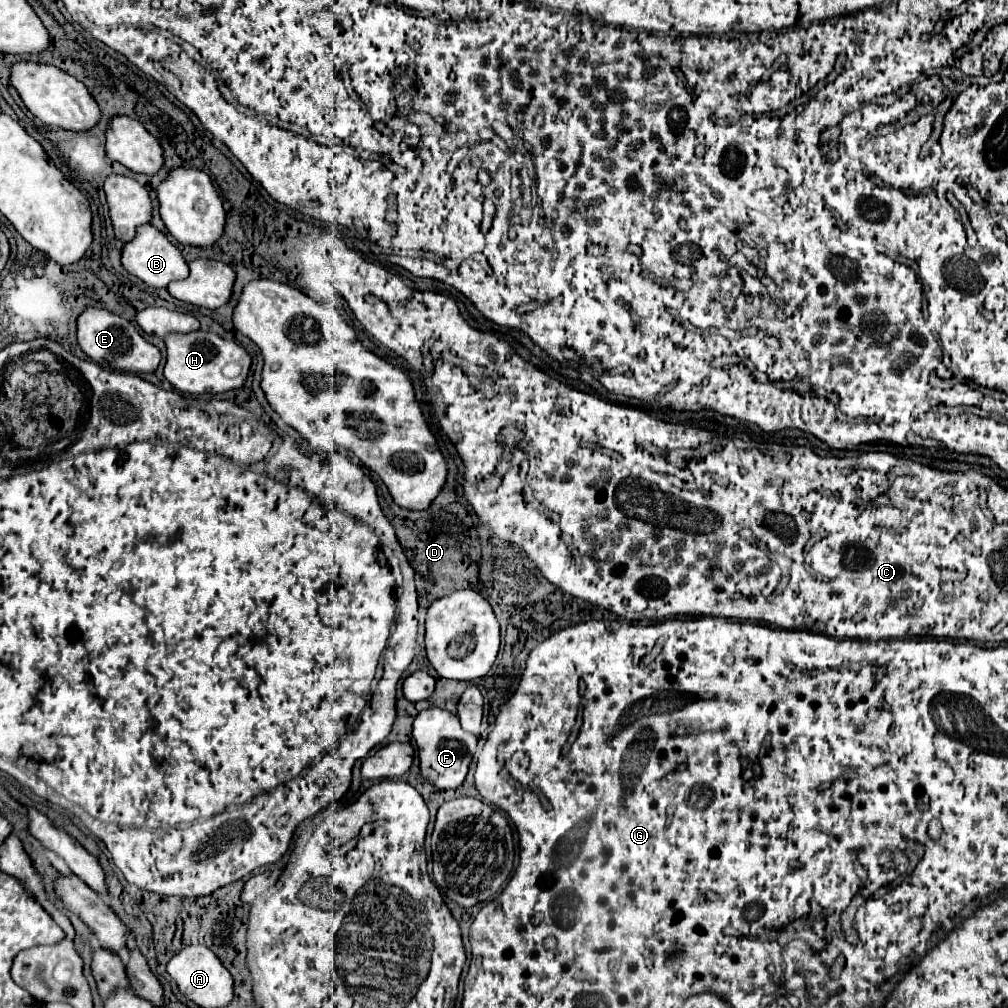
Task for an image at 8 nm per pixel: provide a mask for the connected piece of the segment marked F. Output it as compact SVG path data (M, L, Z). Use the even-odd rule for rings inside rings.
M423 709L413 723L413 739L419 747L421 775L437 789L457 789L469 771L469 765L477 751L477 737L467 733L459 725L459 717L445 709Z

